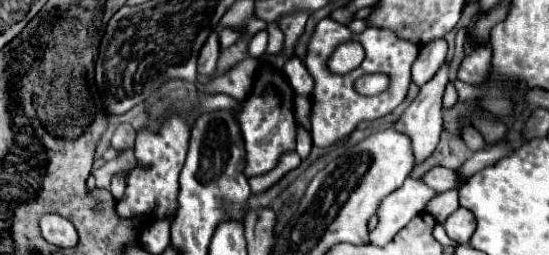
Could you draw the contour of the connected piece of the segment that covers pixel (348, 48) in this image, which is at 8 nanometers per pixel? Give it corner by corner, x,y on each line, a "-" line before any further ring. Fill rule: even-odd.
349,41
335,49
327,66
335,73
347,73
357,65
361,65
361,61
363,61
363,47
357,41

